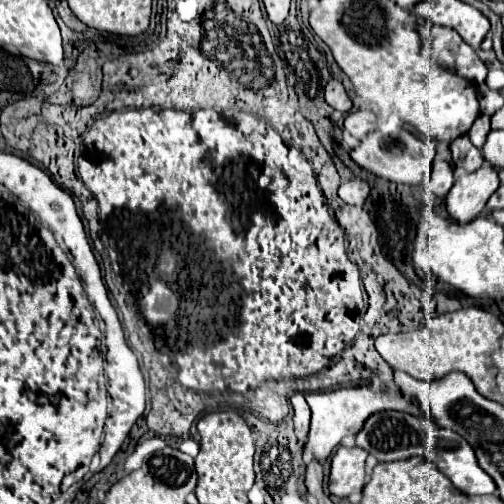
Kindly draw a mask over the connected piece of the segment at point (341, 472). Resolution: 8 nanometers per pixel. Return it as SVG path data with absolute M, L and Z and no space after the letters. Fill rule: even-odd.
M359 446L337 448L331 458L329 492L339 498L347 498L353 492L361 492L365 486L365 458L367 452Z

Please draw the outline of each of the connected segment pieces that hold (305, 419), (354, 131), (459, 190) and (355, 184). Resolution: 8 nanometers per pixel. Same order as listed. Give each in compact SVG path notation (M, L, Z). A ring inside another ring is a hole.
M293 394L291 396L291 404L293 404L293 422L295 422L295 434L301 442L305 442L307 438L307 432L309 432L309 418L311 418L311 412L309 412L309 406L303 398L303 394Z
M359 110L359 112L351 112L347 114L345 122L343 122L345 130L355 136L355 138L363 138L369 130L377 128L377 116L369 110Z
M483 164L473 174L459 176L449 190L445 204L447 212L457 222L469 222L479 216L489 196L499 188L497 170L491 164Z
M353 178L353 180L347 180L339 186L339 198L347 204L353 204L353 206L363 206L365 198L369 196L369 184L361 178Z

